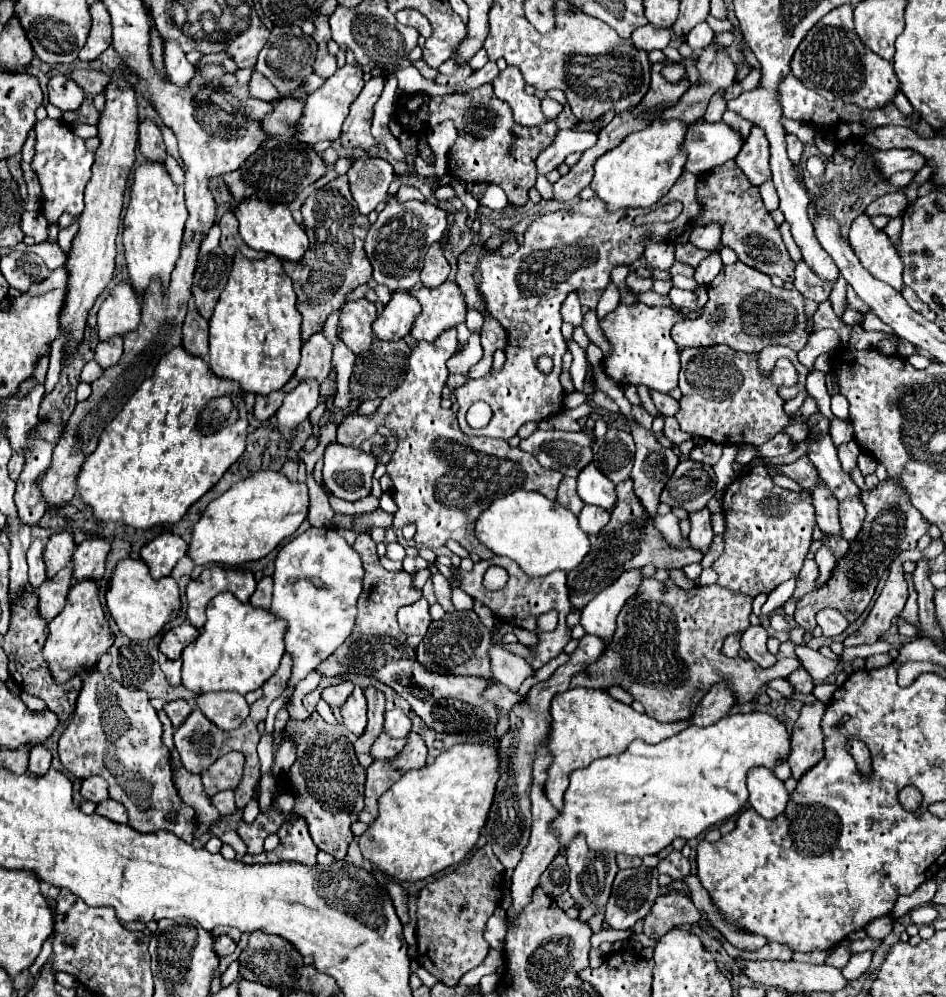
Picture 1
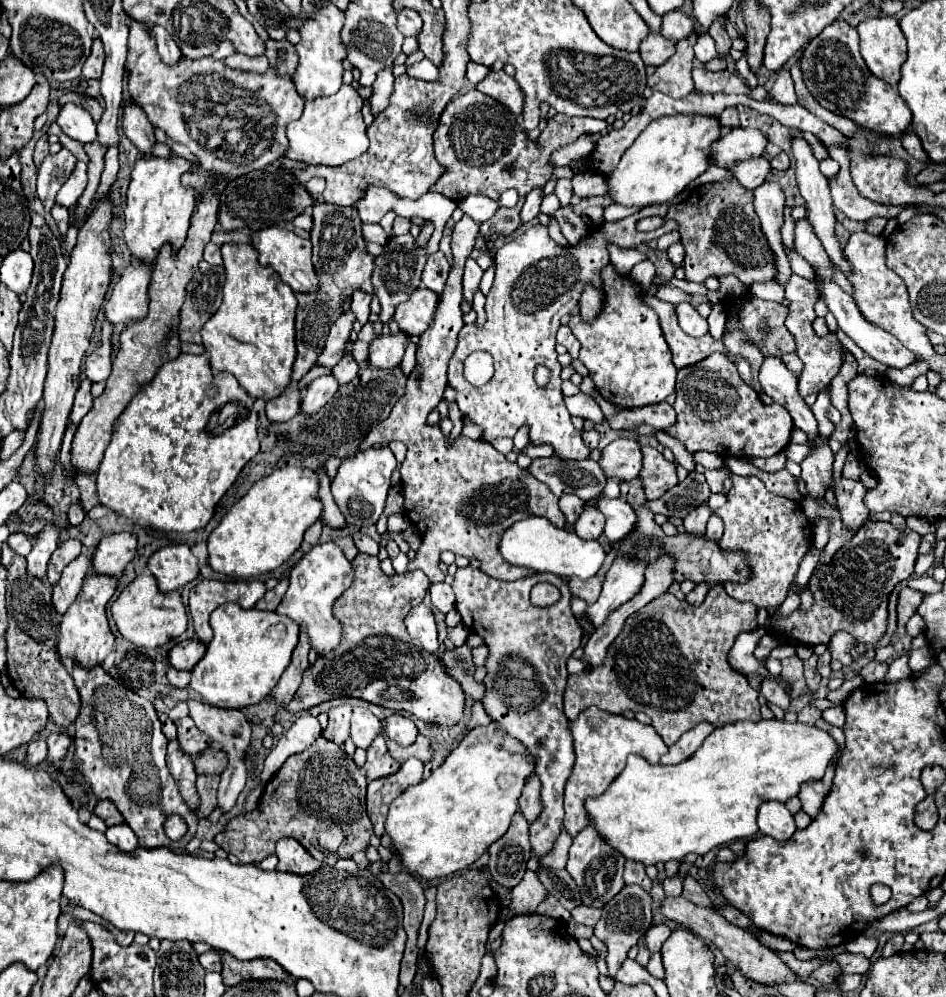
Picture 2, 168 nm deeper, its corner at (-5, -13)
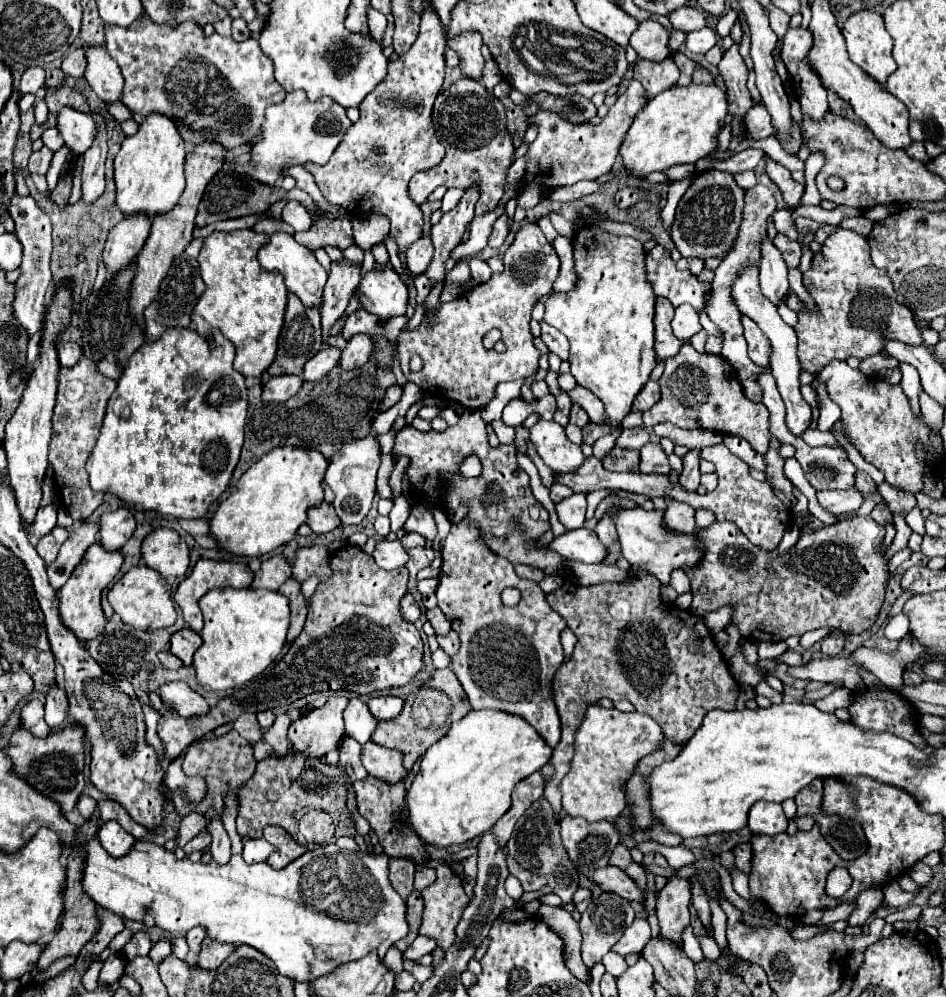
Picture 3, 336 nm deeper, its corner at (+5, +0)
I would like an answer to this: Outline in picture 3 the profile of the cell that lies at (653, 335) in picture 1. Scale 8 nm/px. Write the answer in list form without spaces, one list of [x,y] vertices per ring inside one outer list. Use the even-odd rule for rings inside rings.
[[[591,226],[579,230],[573,238],[575,248],[575,270],[577,270],[577,286],[571,292],[549,294],[545,300],[545,322],[561,330],[569,344],[569,362],[571,374],[577,384],[591,390],[597,398],[603,400],[607,416],[613,418],[611,426],[619,426],[627,416],[635,396],[641,392],[645,382],[649,380],[653,368],[657,366],[657,354],[653,350],[653,312],[655,312],[655,294],[645,278],[645,250],[643,244],[635,238],[619,238],[613,234],[605,234]]]

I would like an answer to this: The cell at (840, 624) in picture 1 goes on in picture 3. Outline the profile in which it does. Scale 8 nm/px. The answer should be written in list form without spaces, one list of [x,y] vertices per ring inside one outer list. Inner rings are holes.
[[[825,638],[821,640],[821,652],[825,656],[839,656],[843,650],[843,642],[845,638]]]

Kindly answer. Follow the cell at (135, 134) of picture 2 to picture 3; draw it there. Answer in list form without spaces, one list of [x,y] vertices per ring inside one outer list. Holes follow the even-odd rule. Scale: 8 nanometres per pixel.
[[[85,48],[87,54],[87,70],[85,78],[95,90],[95,94],[105,102],[105,104],[115,104],[121,102],[121,90],[125,86],[125,80],[121,76],[119,66],[115,60],[107,54],[105,48]]]

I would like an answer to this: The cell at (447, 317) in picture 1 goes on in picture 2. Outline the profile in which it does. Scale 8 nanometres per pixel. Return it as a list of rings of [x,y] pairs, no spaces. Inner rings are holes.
[[[419,285],[405,303],[399,303],[395,307],[393,319],[397,321],[401,331],[419,337],[433,319],[435,303],[437,303],[437,293]]]

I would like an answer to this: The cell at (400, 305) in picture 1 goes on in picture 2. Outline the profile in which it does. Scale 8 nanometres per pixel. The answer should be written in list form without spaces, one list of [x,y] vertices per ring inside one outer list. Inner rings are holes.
[[[381,335],[379,339],[373,339],[369,347],[369,363],[377,369],[393,369],[399,365],[403,351],[407,345],[407,335]]]

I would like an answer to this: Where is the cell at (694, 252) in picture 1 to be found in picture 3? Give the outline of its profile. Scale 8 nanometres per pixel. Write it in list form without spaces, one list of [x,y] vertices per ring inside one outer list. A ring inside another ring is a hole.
[[[721,170],[695,172],[691,186],[687,188],[677,206],[675,224],[671,228],[675,248],[685,258],[703,258],[703,260],[725,258],[739,236],[743,206],[745,206],[745,190],[737,186],[731,174],[725,174]]]

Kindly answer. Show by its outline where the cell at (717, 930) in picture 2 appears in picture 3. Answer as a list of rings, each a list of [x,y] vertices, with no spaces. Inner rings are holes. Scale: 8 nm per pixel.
[[[605,866],[601,870],[595,870],[591,876],[593,882],[601,884],[601,888],[605,892],[615,892],[627,900],[645,900],[649,890],[643,890],[637,886],[637,882],[633,882],[633,878],[629,878],[621,868],[617,866]]]

